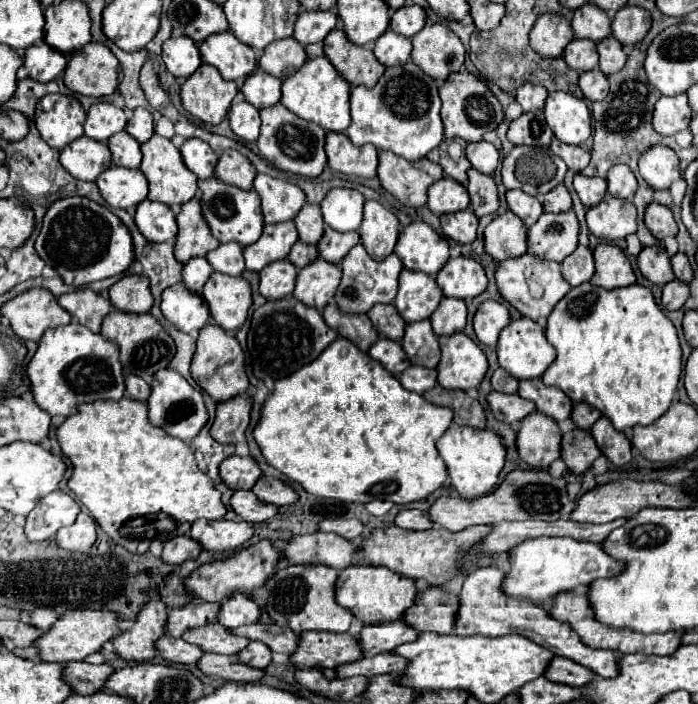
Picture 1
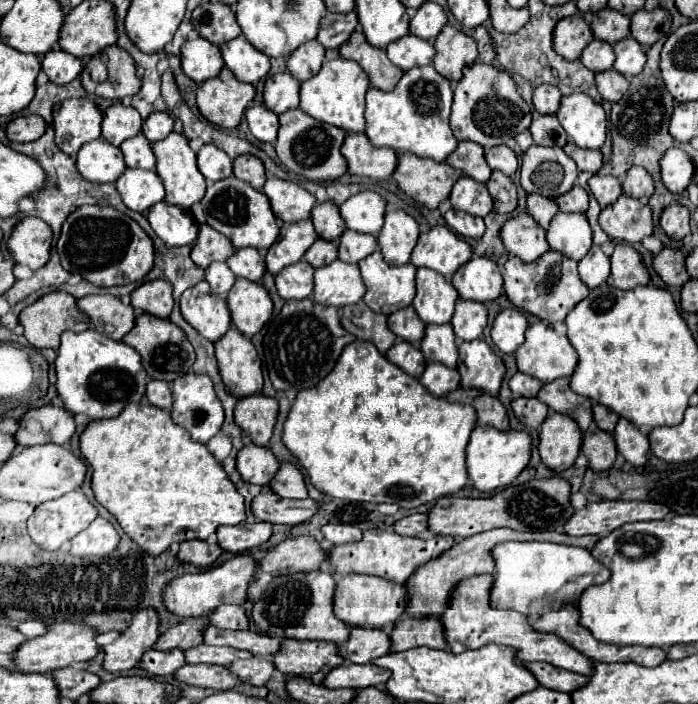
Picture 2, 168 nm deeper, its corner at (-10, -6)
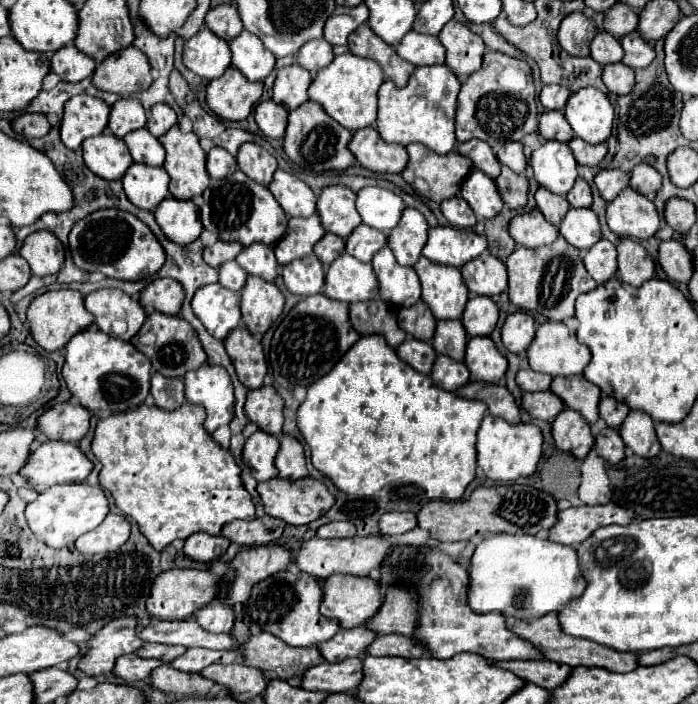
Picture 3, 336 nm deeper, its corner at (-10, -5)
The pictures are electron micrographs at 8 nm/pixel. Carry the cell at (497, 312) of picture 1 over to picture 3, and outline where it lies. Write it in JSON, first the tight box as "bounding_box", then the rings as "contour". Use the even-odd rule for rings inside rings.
{"bounding_box":[502,312,536,354],"contour":[[[524,312],[510,314],[502,328],[502,342],[504,342],[506,350],[510,350],[514,354],[526,352],[526,348],[530,346],[530,342],[536,336],[534,326],[536,326],[536,322],[530,314],[524,314]]]}

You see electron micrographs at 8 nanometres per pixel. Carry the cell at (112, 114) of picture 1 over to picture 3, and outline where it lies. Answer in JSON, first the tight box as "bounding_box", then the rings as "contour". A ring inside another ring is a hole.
{"bounding_box":[108,98,146,138],"contour":[[[122,98],[110,110],[108,128],[114,136],[124,138],[128,132],[146,126],[146,112],[136,98]]]}

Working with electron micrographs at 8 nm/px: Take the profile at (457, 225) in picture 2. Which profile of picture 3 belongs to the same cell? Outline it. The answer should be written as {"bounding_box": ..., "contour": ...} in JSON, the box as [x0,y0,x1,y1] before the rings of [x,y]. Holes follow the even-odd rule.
{"bounding_box":[442,198,476,228],"contour":[[[448,198],[442,202],[442,214],[454,228],[472,228],[476,224],[476,216],[464,198]]]}

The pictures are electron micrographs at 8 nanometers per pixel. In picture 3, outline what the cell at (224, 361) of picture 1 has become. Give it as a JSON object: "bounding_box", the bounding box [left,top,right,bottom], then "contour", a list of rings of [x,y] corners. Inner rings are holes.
{"bounding_box":[224,324,268,390],"contour":[[[238,324],[238,328],[234,328],[228,334],[224,344],[226,344],[226,352],[230,354],[236,366],[236,374],[240,382],[250,390],[260,388],[268,370],[260,340],[254,334],[250,334],[244,324]]]}

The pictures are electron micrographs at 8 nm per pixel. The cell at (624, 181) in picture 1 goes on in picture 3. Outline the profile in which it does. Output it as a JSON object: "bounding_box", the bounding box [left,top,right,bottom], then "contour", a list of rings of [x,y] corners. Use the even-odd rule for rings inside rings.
{"bounding_box":[630,164,662,196],"contour":[[[638,164],[632,170],[630,186],[644,196],[652,196],[662,188],[662,174],[650,164]]]}

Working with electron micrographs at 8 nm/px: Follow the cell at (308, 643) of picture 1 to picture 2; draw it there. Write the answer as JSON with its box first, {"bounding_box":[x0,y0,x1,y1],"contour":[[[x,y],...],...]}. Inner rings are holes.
{"bounding_box":[272,639,344,683],"contour":[[[284,639],[282,649],[272,661],[274,667],[284,675],[310,677],[314,683],[322,683],[330,669],[344,663],[344,657],[340,655],[336,643]]]}

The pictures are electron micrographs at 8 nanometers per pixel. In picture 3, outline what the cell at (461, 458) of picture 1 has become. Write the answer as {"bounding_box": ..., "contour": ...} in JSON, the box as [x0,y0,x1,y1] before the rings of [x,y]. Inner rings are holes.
{"bounding_box":[478,416,542,482],"contour":[[[484,416],[478,430],[478,466],[490,480],[510,482],[522,476],[530,476],[542,456],[542,432],[534,424],[510,424],[496,416]]]}

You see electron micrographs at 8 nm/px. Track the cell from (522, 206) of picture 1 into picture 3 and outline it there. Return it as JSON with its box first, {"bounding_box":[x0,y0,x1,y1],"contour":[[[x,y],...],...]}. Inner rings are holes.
{"bounding_box":[536,186,568,226],"contour":[[[540,186],[538,188],[538,192],[536,192],[536,204],[538,204],[538,208],[540,208],[540,212],[544,214],[544,218],[550,222],[550,224],[554,224],[554,226],[558,226],[560,222],[562,222],[562,218],[566,216],[566,212],[568,212],[568,200],[564,198],[564,196],[558,196],[558,194],[552,194],[548,188],[544,188],[544,186]]]}

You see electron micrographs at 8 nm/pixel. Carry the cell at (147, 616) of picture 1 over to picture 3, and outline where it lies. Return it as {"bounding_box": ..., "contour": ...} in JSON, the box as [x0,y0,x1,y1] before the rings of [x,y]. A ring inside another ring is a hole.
{"bounding_box":[78,618,142,676],"contour":[[[116,618],[90,636],[88,652],[78,662],[78,668],[86,676],[106,676],[112,672],[118,656],[132,654],[140,646],[142,640],[136,636],[136,620]]]}

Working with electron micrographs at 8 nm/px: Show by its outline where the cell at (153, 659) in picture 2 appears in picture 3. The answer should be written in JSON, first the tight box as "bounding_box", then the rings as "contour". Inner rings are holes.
{"bounding_box":[112,654,164,682],"contour":[[[126,654],[126,656],[120,656],[116,660],[116,666],[112,670],[112,674],[124,682],[134,682],[134,680],[148,680],[150,672],[160,666],[164,662],[160,660],[146,660],[146,658],[140,658],[136,654]]]}

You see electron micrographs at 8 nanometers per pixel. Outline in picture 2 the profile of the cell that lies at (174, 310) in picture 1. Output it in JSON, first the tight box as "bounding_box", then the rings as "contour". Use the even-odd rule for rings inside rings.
{"bounding_box":[180,281,230,343],"contour":[[[206,281],[182,293],[180,311],[182,317],[212,343],[218,341],[230,327],[226,299],[222,295],[214,295]]]}

